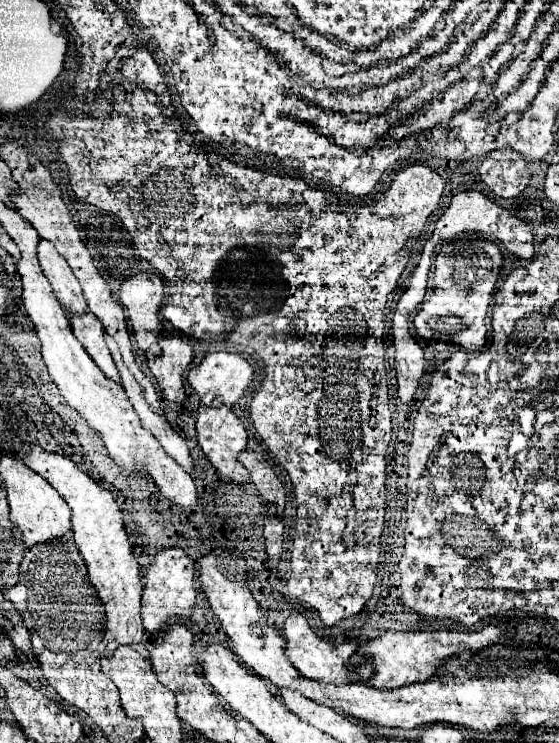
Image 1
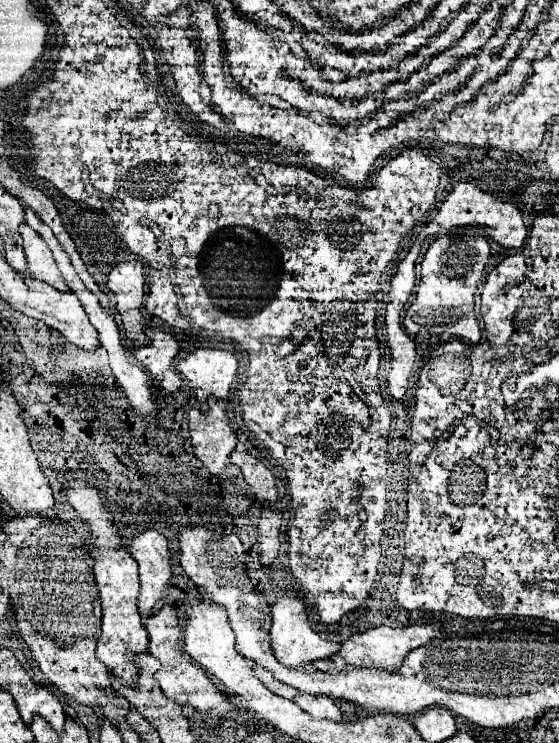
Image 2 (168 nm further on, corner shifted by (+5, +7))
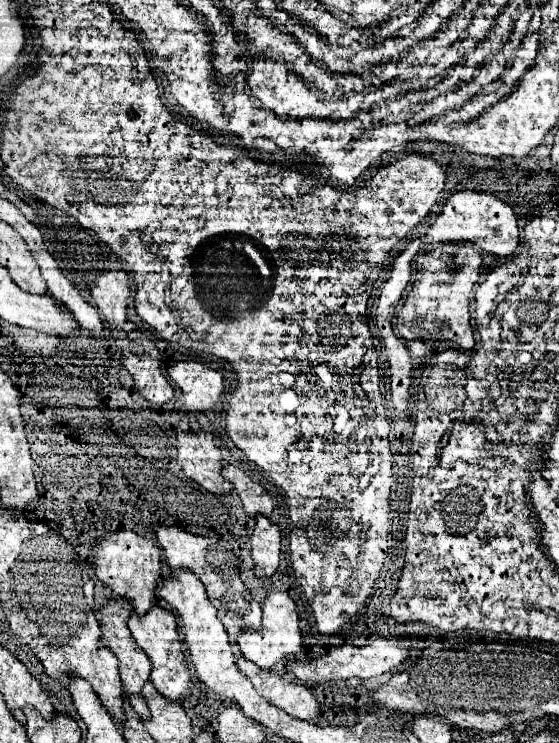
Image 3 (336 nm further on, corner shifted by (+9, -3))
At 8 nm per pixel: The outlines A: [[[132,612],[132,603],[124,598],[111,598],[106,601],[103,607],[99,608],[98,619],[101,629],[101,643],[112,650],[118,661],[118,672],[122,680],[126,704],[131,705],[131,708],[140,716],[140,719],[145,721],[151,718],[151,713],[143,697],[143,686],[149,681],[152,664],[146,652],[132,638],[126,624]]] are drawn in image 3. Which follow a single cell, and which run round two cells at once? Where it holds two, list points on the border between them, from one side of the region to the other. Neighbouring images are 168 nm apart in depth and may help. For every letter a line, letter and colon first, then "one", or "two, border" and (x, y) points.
A: one

